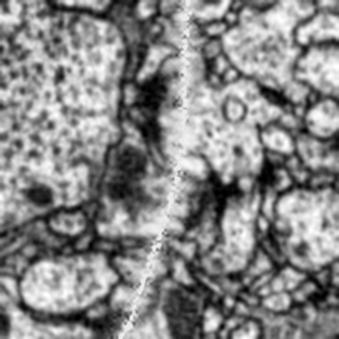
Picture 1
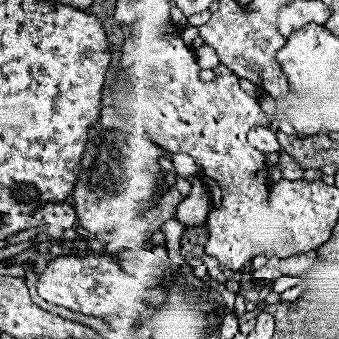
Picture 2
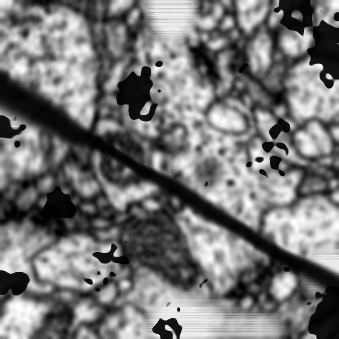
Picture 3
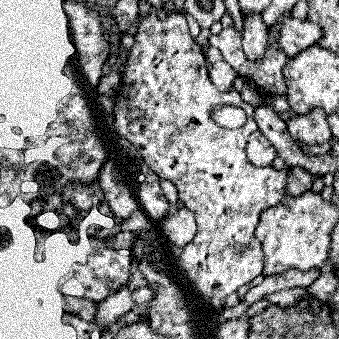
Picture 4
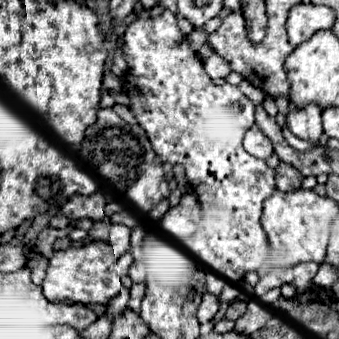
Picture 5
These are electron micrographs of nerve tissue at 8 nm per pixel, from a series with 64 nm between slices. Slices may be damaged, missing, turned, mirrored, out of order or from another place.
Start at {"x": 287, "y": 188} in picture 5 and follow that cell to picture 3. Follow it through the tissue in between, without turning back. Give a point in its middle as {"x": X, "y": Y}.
{"x": 313, "y": 184}

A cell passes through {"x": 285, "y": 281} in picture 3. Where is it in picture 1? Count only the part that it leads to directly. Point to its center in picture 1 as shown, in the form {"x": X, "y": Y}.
{"x": 246, "y": 335}

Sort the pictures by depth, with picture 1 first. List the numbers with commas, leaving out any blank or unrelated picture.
1, 2, 5, 4, 3

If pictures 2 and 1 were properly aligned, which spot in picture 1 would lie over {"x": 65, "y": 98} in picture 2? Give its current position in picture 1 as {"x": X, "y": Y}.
{"x": 82, "y": 106}

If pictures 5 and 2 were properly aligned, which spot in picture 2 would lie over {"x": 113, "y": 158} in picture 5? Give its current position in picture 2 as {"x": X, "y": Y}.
{"x": 111, "y": 155}

